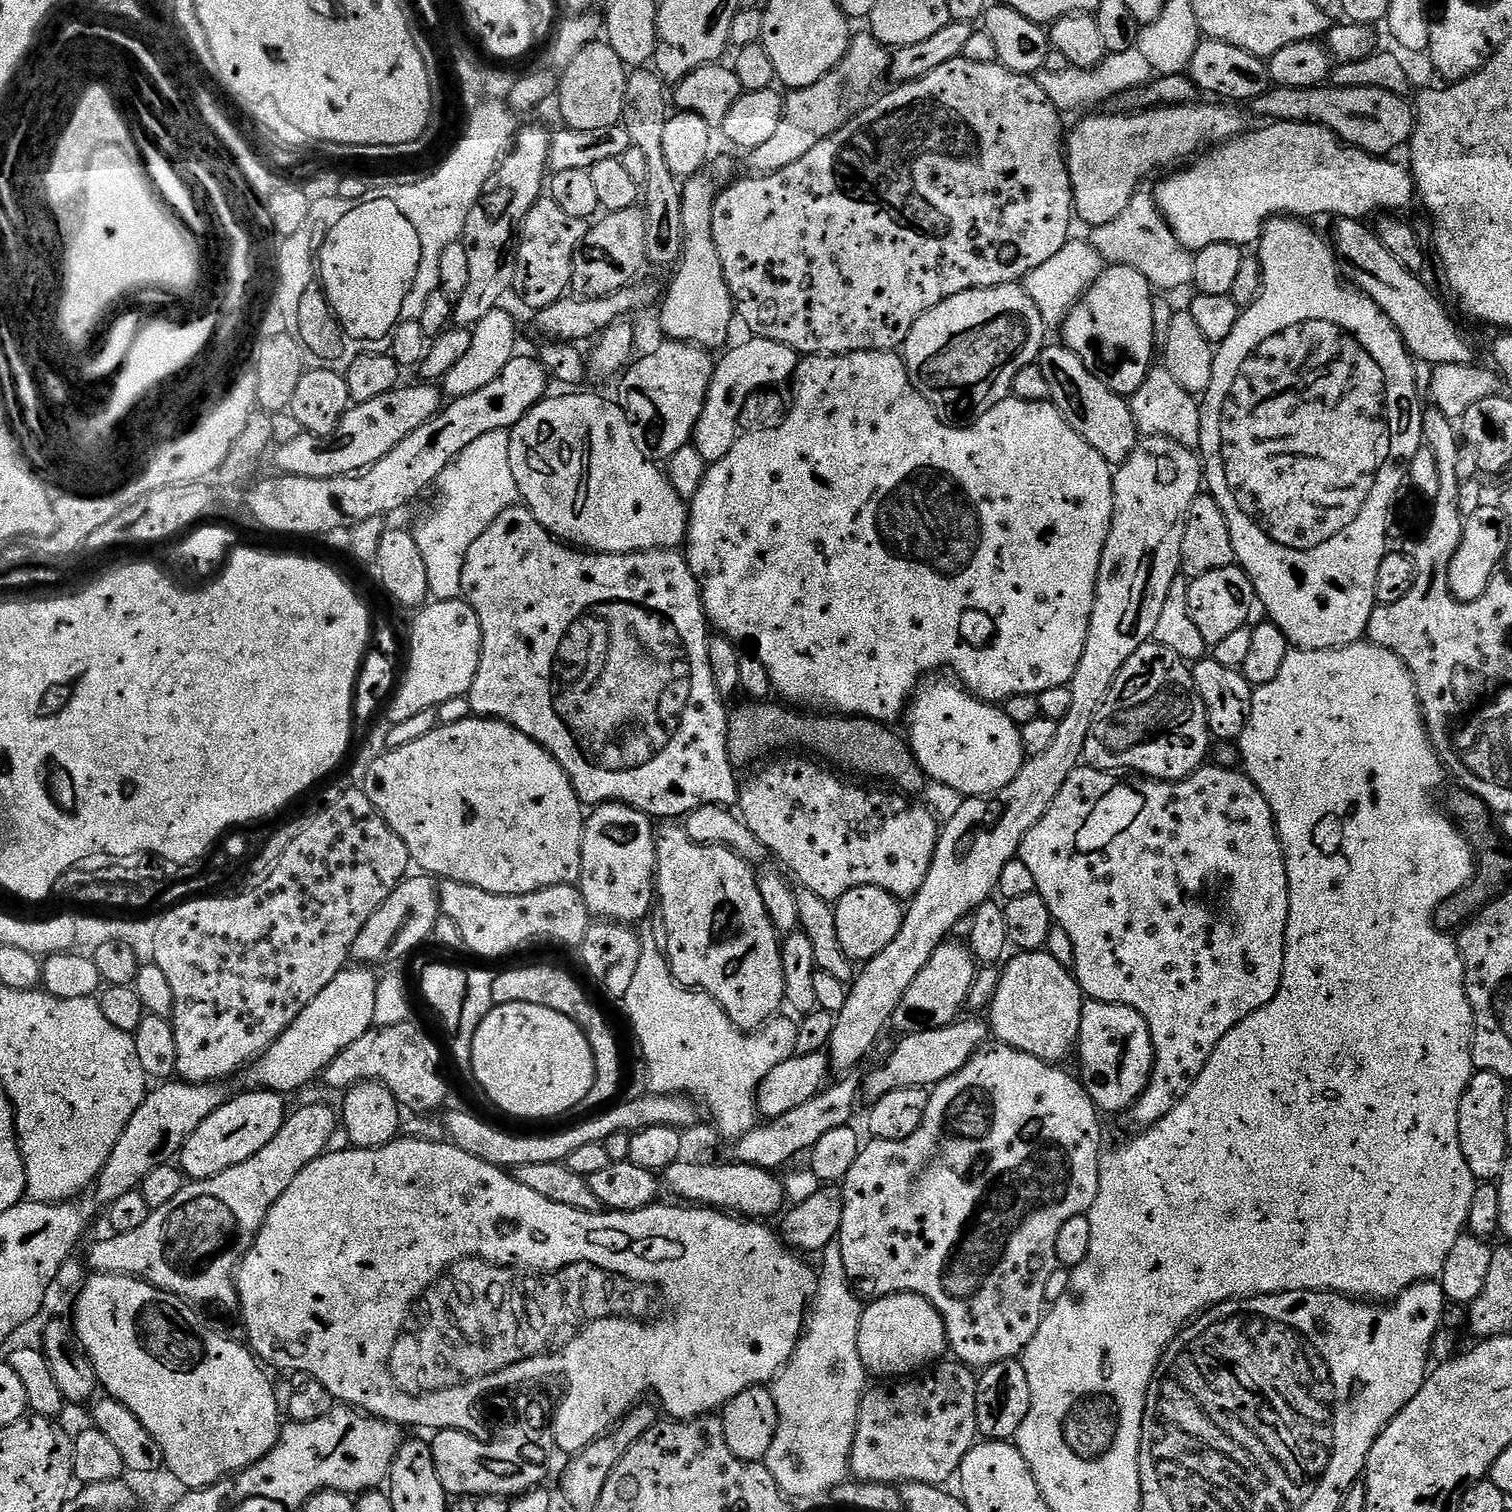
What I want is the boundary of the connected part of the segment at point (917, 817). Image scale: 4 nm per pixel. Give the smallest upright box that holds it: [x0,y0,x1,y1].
[738,758,941,902]

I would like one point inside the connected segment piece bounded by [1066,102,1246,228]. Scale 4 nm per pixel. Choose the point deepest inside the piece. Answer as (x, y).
(1107, 156)

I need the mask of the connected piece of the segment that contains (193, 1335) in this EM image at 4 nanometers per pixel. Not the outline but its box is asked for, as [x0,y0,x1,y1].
[74,1274,282,1490]

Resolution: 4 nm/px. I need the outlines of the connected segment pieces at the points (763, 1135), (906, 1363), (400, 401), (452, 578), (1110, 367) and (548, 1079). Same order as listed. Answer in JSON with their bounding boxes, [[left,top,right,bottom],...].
[[735,1078,862,1170],[858,1292,949,1378],[276,382,442,478],[414,431,520,601],[1062,264,1158,398],[471,1002,598,1120]]

